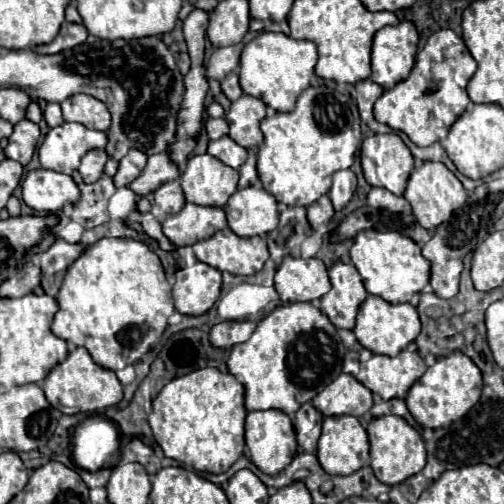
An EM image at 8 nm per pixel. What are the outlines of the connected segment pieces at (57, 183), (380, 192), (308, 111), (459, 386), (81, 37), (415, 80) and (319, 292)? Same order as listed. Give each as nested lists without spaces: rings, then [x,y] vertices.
[[[35,169],[23,181],[23,201],[37,213],[55,213],[65,203],[75,203],[79,189],[71,175]]]
[[[373,187],[367,195],[367,205],[375,207],[375,209],[385,209],[391,213],[411,213],[411,205],[407,203],[405,197],[397,197],[387,189],[379,189]]]
[[[307,87],[299,99],[297,107],[291,113],[269,113],[261,123],[261,131],[265,135],[263,143],[257,151],[257,173],[263,183],[263,189],[271,193],[279,203],[285,205],[311,205],[321,195],[329,191],[331,177],[339,169],[349,169],[355,151],[361,145],[361,127],[359,127],[359,111],[351,97],[345,97],[333,87]]]
[[[453,351],[451,355],[437,359],[437,363],[425,371],[425,375],[409,389],[405,403],[409,413],[421,427],[439,429],[467,415],[469,409],[479,401],[481,387],[483,381],[479,367],[461,351]]]
[[[65,21],[65,23],[61,25],[59,35],[57,35],[51,43],[39,45],[35,51],[41,53],[41,55],[55,55],[55,53],[61,53],[61,51],[65,51],[65,49],[73,49],[73,47],[85,43],[85,41],[87,41],[87,35],[89,35],[89,33],[87,33],[87,29],[85,29],[83,23]]]
[[[453,29],[433,33],[425,47],[419,51],[419,61],[409,79],[397,83],[393,89],[383,91],[375,103],[375,119],[395,131],[403,131],[415,145],[427,147],[447,137],[449,127],[469,105],[467,83],[477,69],[475,59],[465,47],[463,39]]]
[[[285,257],[275,273],[275,289],[283,303],[313,301],[323,297],[331,289],[331,283],[321,259]]]

